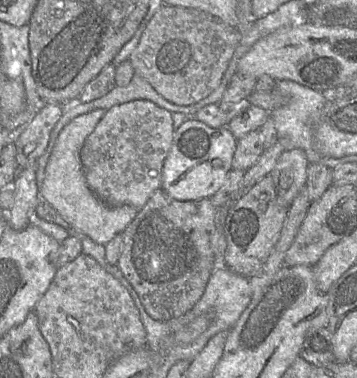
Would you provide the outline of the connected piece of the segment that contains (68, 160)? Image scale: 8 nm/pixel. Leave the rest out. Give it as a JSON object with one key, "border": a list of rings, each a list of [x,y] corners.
{"border":[[[95,109],[79,115],[60,131],[48,159],[39,192],[40,197],[46,200],[73,229],[102,245],[106,245],[113,237],[122,233],[139,212],[129,205],[112,207],[105,204],[91,191],[85,180],[80,150],[106,111]]]}

